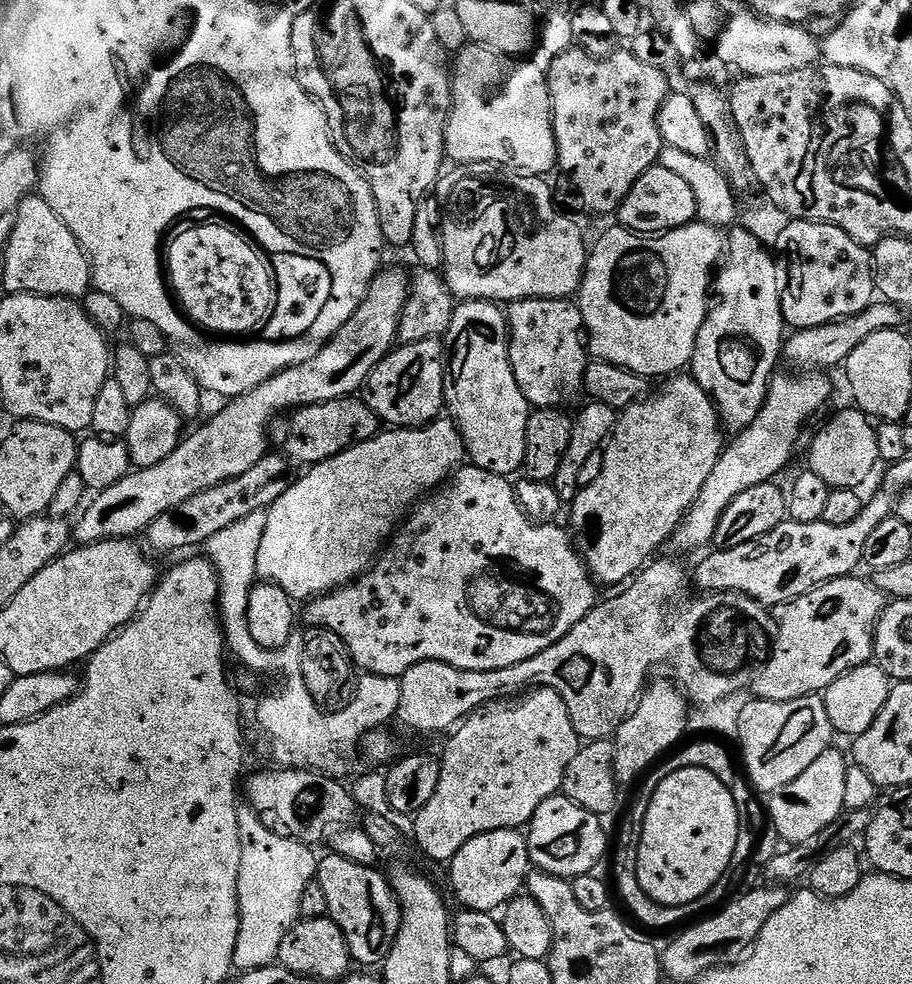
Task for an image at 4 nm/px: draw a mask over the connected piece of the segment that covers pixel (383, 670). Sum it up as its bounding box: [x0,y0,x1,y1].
[302,466,598,678]

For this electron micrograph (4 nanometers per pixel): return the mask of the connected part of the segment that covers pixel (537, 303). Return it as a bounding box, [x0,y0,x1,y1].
[507,299,590,409]

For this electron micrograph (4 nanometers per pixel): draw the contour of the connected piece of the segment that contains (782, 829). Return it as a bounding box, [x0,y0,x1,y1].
[767,746,850,845]

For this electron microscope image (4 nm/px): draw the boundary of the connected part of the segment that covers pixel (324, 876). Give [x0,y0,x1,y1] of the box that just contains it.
[318,854,400,966]

